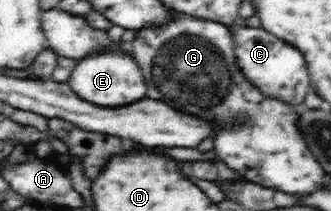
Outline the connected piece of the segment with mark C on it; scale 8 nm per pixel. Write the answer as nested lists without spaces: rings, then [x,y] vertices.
[[[231,26],[233,31],[233,44],[236,54],[237,65],[240,66],[241,72],[249,77],[249,81],[253,81],[253,85],[261,89],[265,96],[280,97],[283,101],[301,109],[305,95],[311,91],[311,83],[309,83],[309,71],[307,71],[307,63],[305,57],[299,49],[295,49],[293,45],[285,43],[283,39],[277,39],[275,35],[267,33],[265,29],[255,29],[255,27],[239,27]]]

